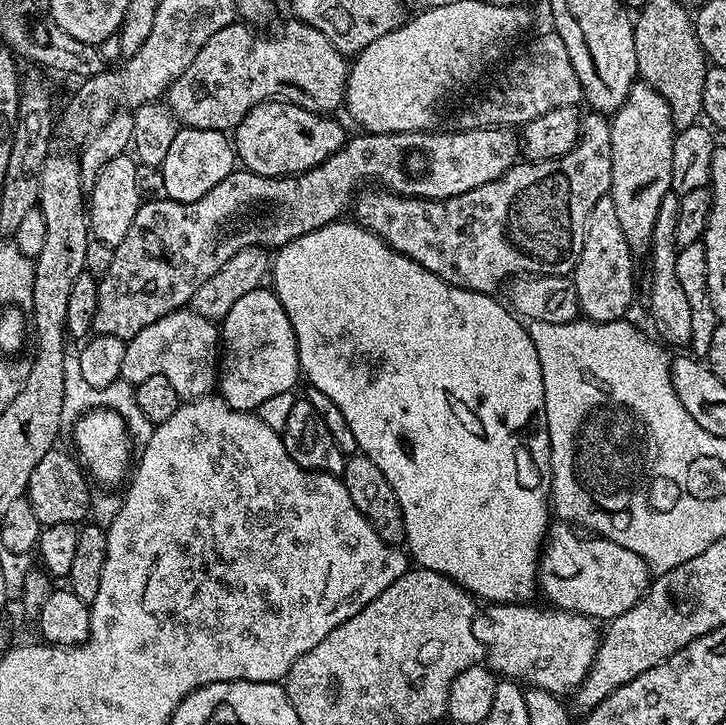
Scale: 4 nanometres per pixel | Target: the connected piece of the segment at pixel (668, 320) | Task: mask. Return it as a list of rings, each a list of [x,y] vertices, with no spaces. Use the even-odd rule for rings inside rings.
[[[673,191],[668,192],[666,198],[662,198],[662,204],[658,206],[658,216],[654,222],[652,243],[646,256],[646,260],[652,263],[652,277],[648,280],[648,308],[652,311],[652,324],[656,327],[657,332],[655,332],[655,335],[665,345],[687,345],[692,339],[690,304],[686,302],[686,294],[683,293],[676,274],[676,254],[678,249],[674,238],[674,226],[676,225],[679,209],[680,197]]]

